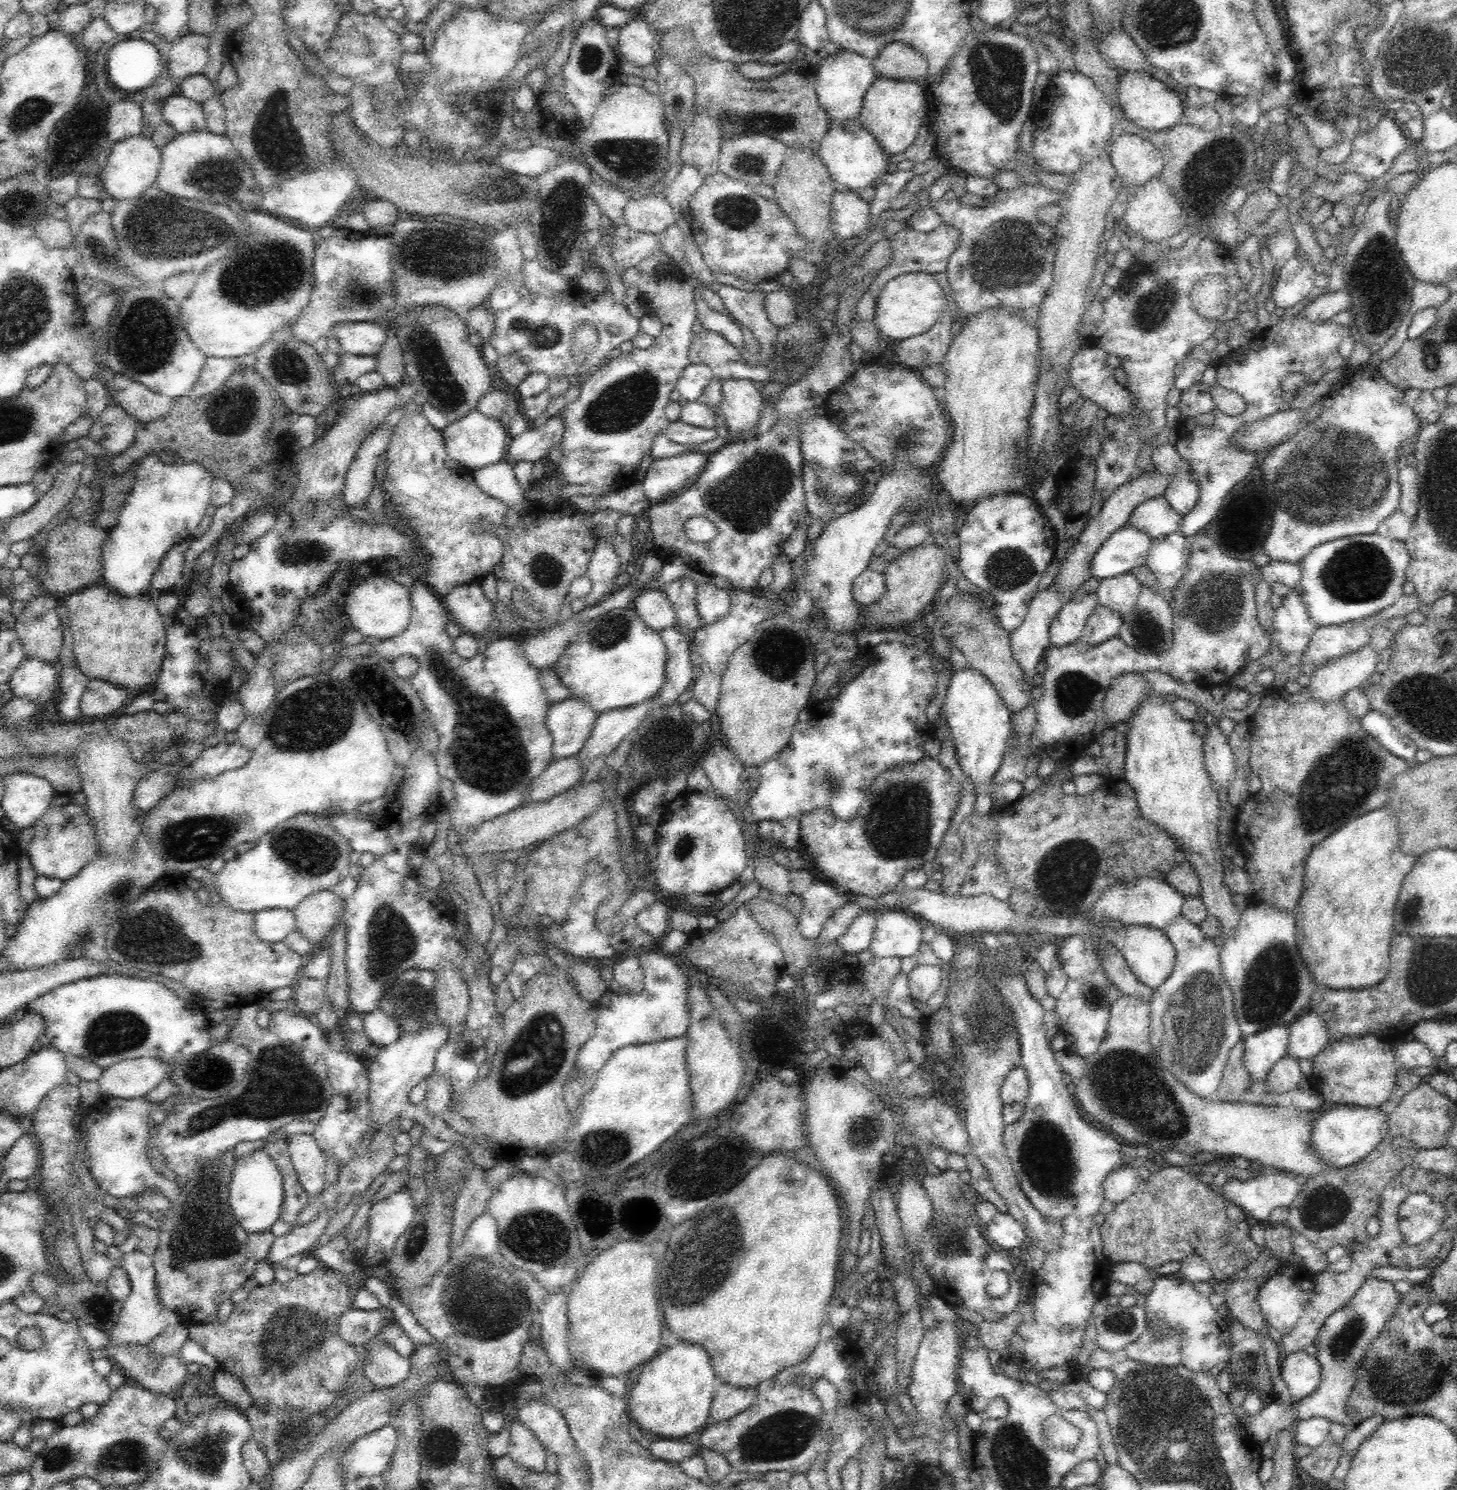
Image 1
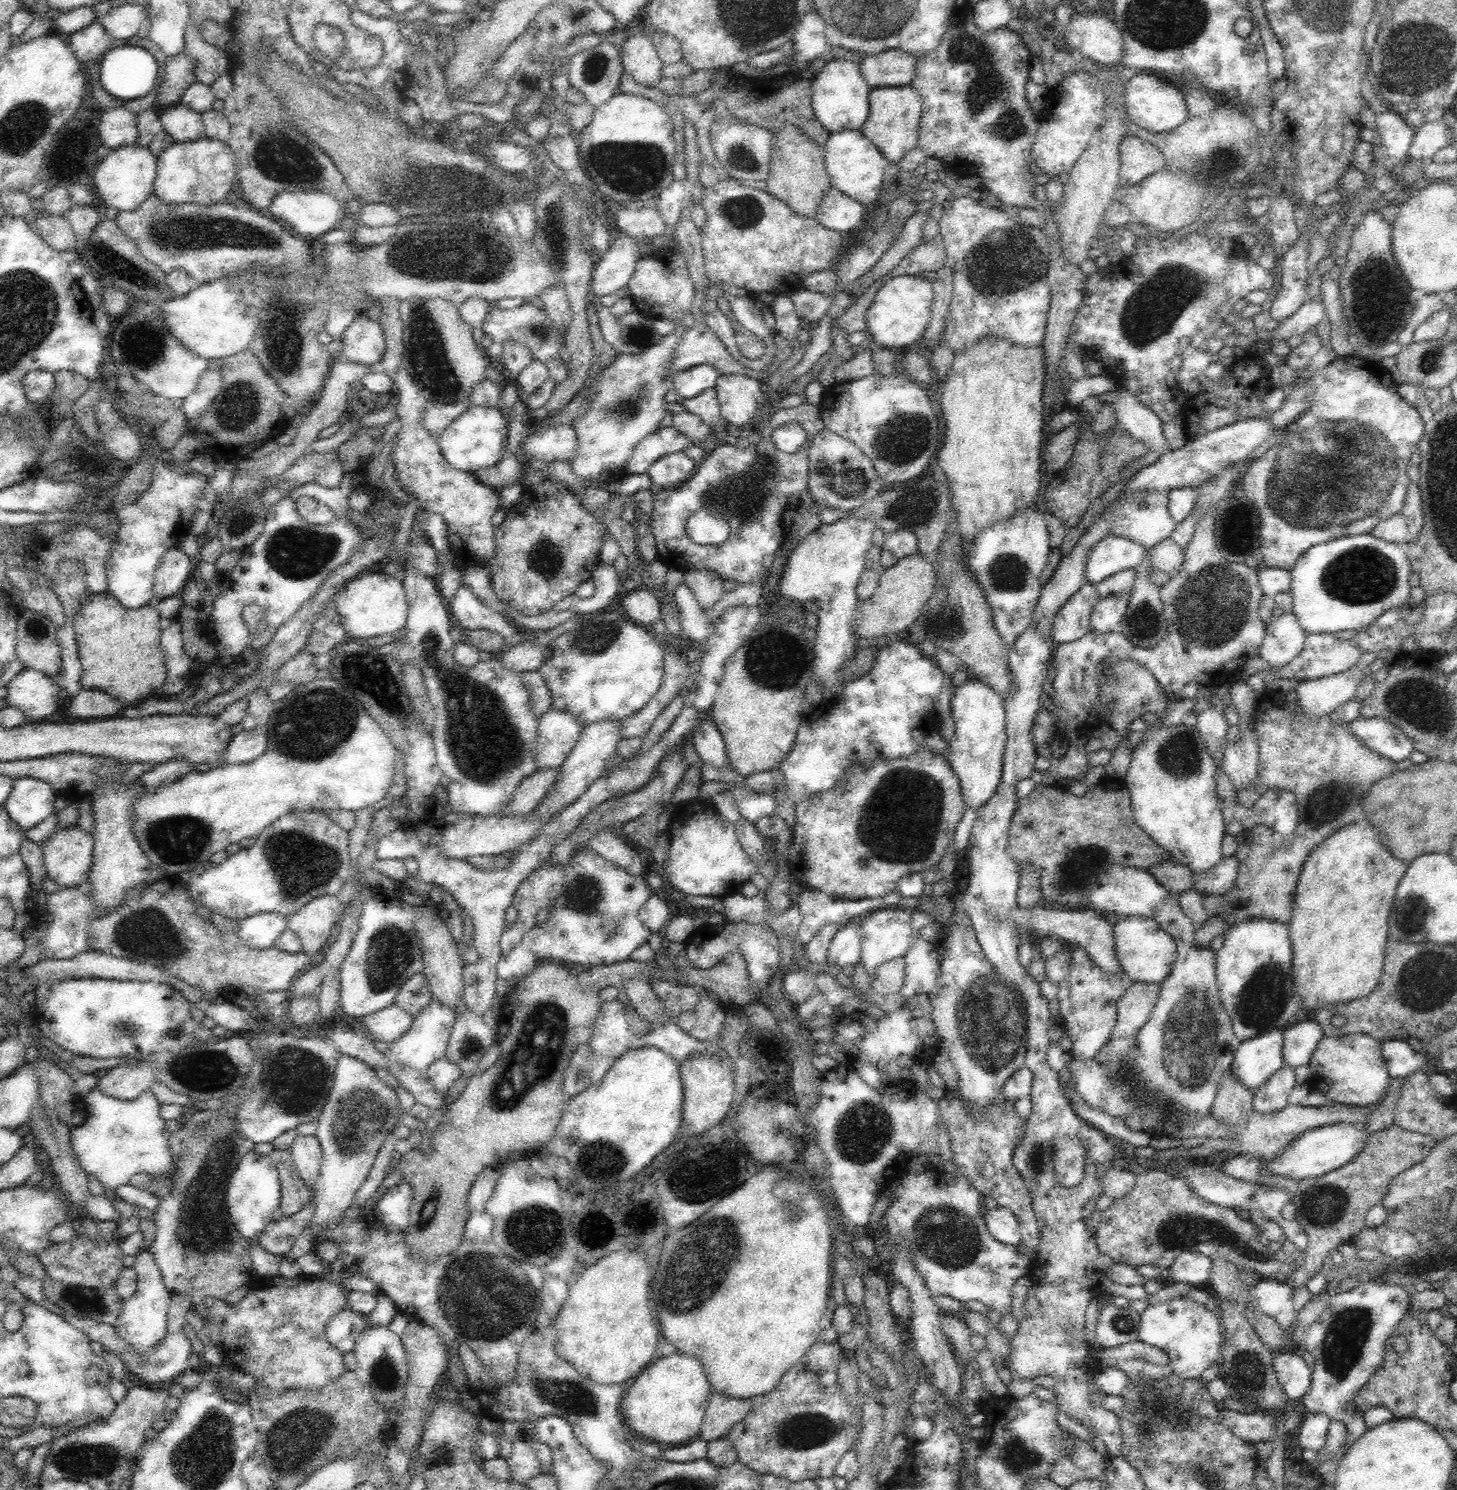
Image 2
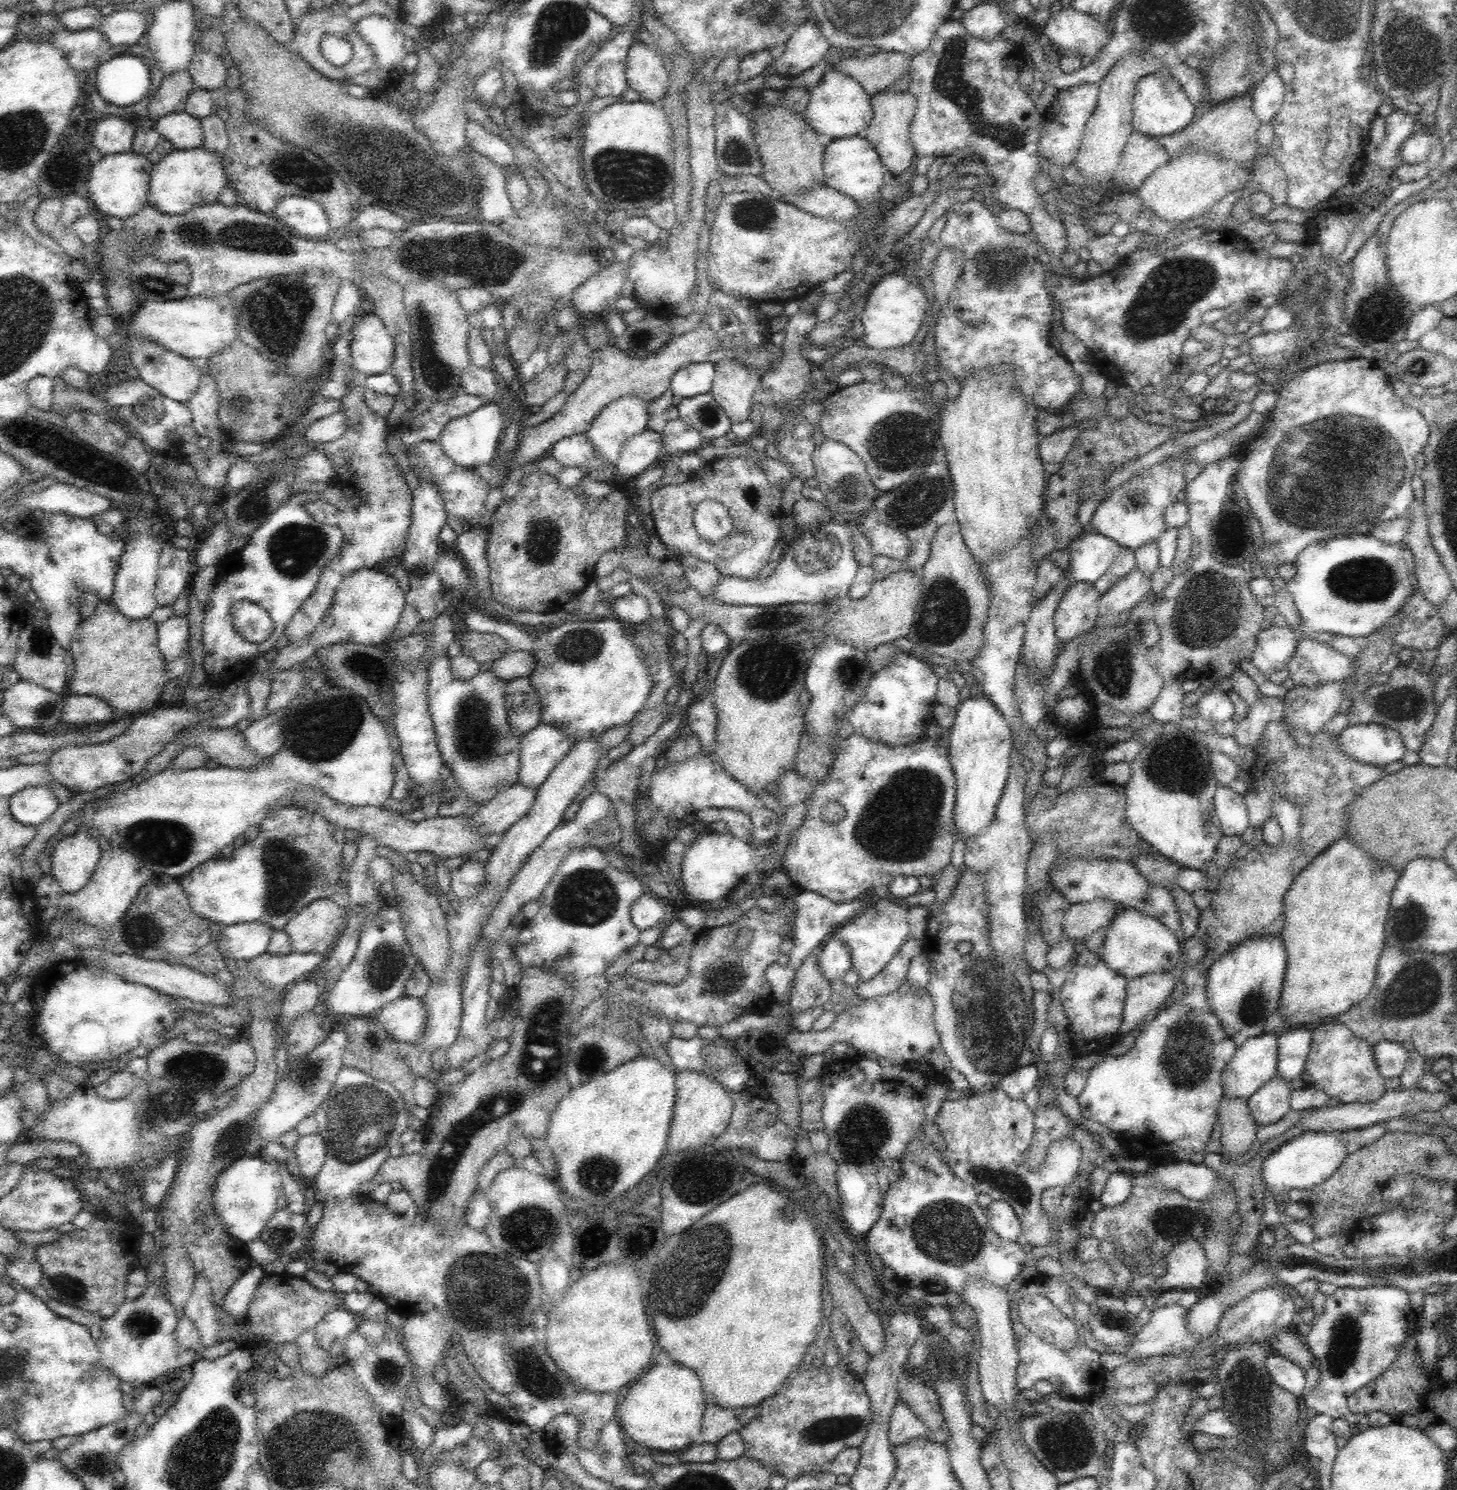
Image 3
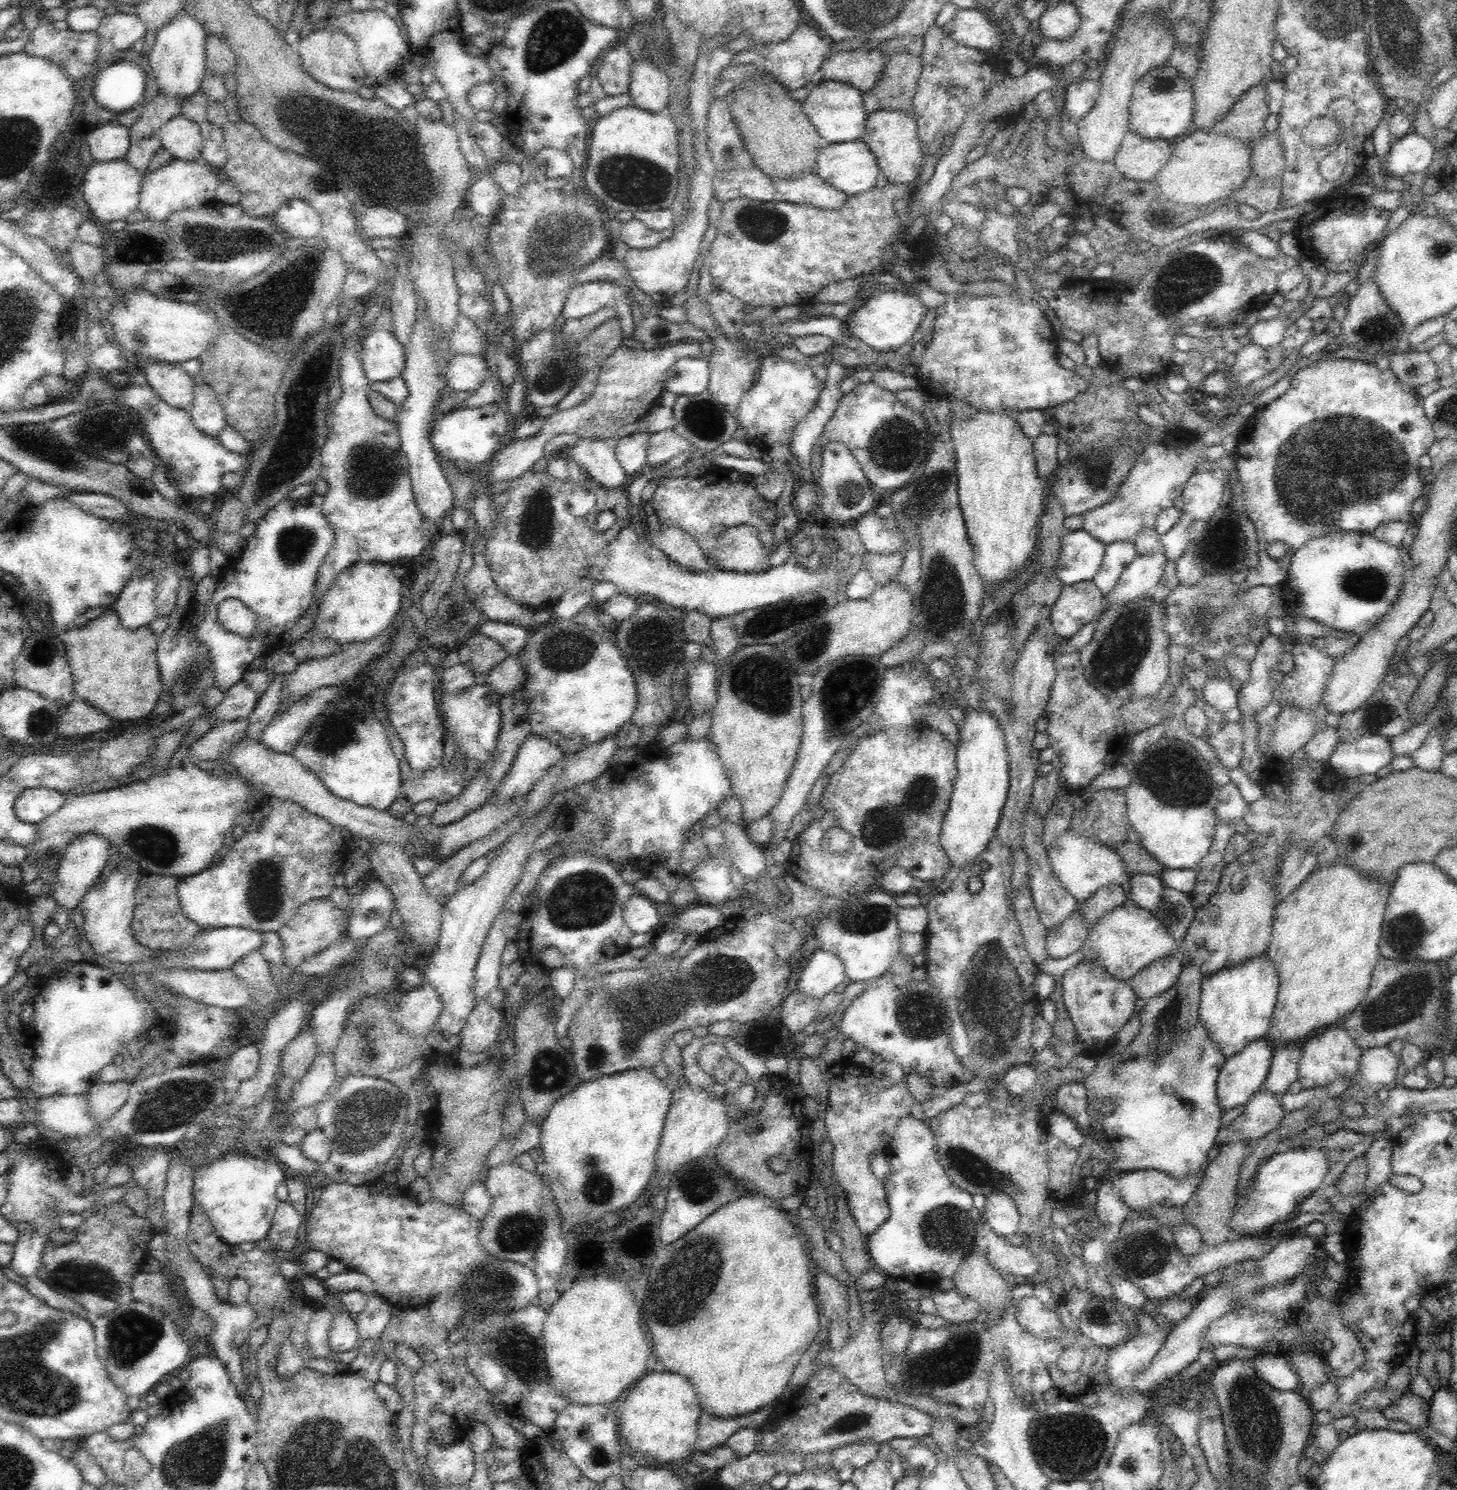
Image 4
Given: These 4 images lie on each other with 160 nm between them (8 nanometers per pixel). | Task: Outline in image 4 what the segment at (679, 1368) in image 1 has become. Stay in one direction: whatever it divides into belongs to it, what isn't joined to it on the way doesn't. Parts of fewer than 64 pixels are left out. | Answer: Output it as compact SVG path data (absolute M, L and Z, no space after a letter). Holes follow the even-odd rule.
M647 1372L636 1384L629 1388L626 1400L619 1406L618 1434L625 1438L632 1451L640 1452L654 1462L674 1462L674 1464L666 1464L666 1466L677 1468L679 1464L693 1457L701 1414L702 1407L700 1407L698 1397L696 1397L696 1391L694 1391L692 1383L688 1379L684 1380L684 1376L676 1376L672 1372L660 1372L660 1374L658 1372Z

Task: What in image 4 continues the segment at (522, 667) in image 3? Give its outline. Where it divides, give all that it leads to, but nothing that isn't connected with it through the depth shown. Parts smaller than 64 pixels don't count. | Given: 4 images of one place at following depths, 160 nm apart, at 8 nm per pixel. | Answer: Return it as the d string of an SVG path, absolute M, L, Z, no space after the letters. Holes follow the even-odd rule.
M509 655L487 674L485 682L500 696L522 689L525 681L524 669L518 656Z

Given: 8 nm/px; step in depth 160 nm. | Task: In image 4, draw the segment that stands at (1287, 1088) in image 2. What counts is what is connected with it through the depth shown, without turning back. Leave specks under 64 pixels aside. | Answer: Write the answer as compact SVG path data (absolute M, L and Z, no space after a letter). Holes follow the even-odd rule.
M1259 1089L1245 1104L1243 1113L1216 1134L1216 1145L1235 1140L1252 1144L1265 1134L1275 1131L1286 1112L1278 1096Z

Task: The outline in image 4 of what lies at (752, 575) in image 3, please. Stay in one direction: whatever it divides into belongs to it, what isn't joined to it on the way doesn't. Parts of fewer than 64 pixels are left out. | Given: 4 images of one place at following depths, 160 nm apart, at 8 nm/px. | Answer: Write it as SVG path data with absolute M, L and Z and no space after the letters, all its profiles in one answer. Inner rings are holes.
M713 464L705 469L702 476L666 477L657 482L657 488L651 498L654 512L660 519L661 526L677 526L689 532L699 544L702 552L712 560L718 544L718 536L722 530L731 526L753 524L760 532L761 543L771 550L774 544L774 532L754 513L752 500L762 498L758 493L754 476L749 473L740 473L733 469L726 469Z

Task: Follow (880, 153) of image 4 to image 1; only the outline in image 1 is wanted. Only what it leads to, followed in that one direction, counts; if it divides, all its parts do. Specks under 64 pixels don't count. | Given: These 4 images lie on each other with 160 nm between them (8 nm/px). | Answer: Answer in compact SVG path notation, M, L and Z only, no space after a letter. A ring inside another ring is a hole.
M878 77L866 91L857 119L866 131L876 137L888 156L898 154L914 144L916 134L922 126L929 125L926 98L922 83Z

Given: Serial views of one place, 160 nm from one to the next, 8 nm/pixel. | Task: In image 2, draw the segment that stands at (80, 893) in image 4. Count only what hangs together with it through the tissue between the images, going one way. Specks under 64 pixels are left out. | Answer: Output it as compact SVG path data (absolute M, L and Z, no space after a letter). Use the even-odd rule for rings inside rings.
M73 825L58 828L44 843L44 866L58 887L80 887L89 880L93 863L93 836Z

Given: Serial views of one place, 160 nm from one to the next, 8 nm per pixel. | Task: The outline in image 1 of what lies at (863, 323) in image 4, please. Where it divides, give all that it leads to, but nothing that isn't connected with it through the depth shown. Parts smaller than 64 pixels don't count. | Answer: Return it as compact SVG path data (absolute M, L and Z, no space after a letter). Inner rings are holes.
M907 273L892 278L882 288L872 323L880 334L896 343L903 343L930 330L946 306L945 293L934 276L927 273Z

